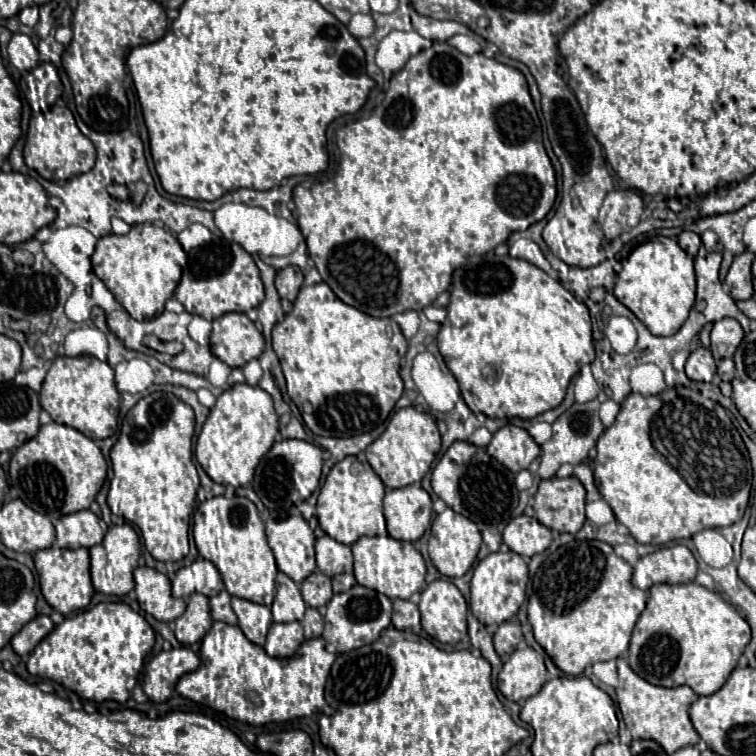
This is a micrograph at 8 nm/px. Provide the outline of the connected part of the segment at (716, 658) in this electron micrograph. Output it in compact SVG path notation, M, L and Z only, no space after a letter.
M696 582L680 586L654 584L646 610L632 632L628 664L650 684L664 688L686 684L698 696L710 696L728 680L748 642L748 622L742 620L736 608L726 604L720 594Z

